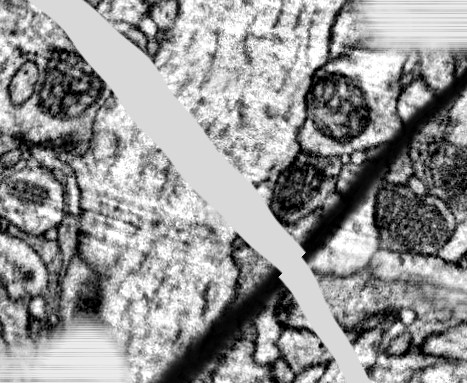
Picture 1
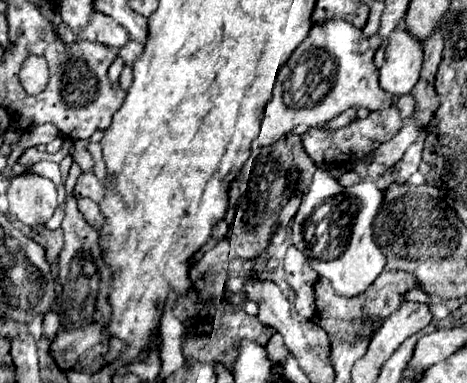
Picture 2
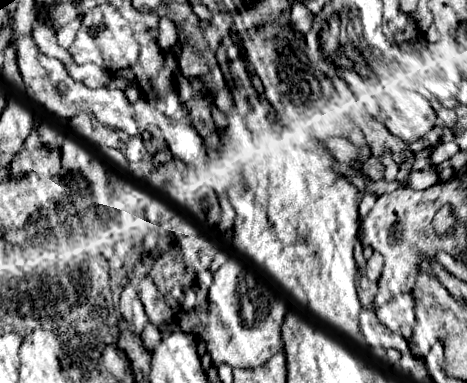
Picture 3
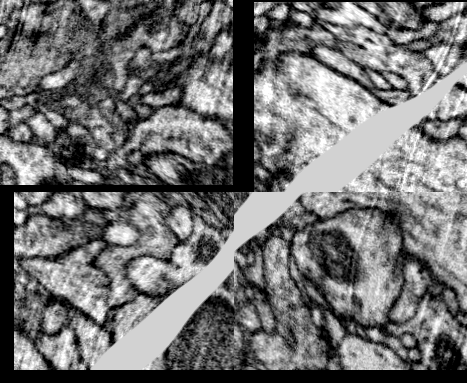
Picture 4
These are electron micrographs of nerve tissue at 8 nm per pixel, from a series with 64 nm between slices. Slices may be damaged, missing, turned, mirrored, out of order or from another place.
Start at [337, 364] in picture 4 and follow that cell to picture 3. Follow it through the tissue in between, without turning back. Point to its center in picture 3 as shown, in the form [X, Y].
[151, 337]

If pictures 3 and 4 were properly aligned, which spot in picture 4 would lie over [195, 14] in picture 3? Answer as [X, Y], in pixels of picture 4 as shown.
[39, 92]

